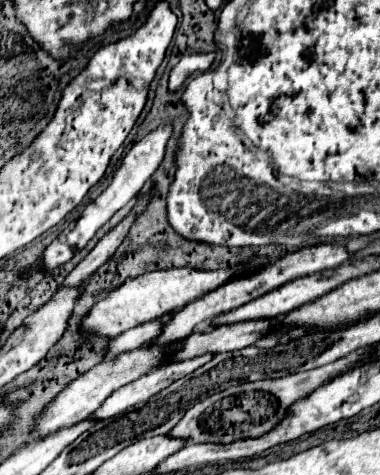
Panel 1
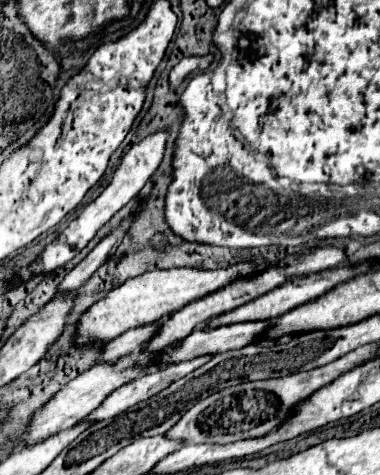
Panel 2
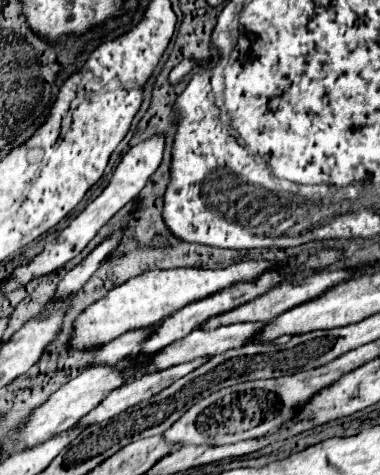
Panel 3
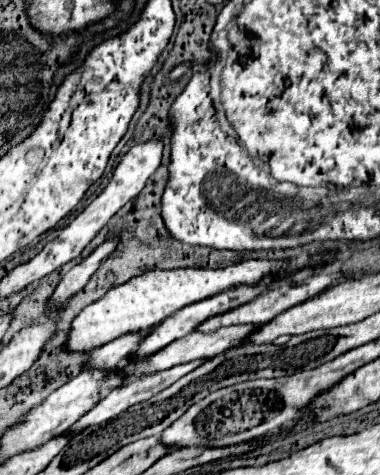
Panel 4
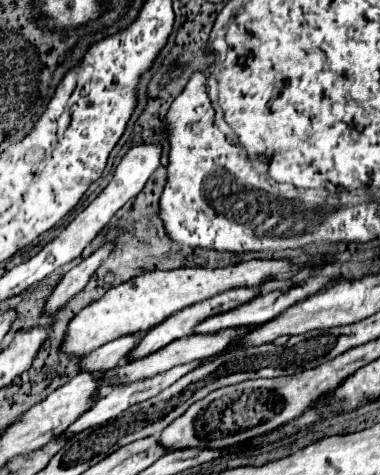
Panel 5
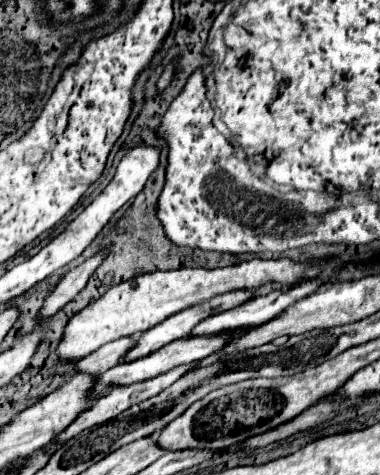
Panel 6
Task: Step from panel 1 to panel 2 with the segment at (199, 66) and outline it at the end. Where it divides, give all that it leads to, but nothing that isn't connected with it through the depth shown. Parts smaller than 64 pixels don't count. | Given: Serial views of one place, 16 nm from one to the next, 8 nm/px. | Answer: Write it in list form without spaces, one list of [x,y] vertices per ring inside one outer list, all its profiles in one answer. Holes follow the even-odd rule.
[[[190,56],[190,58],[182,58],[170,72],[170,86],[178,86],[186,74],[190,74],[192,70],[196,68],[208,68],[208,64],[212,62],[212,56],[206,56],[206,58],[196,58],[196,56]]]

